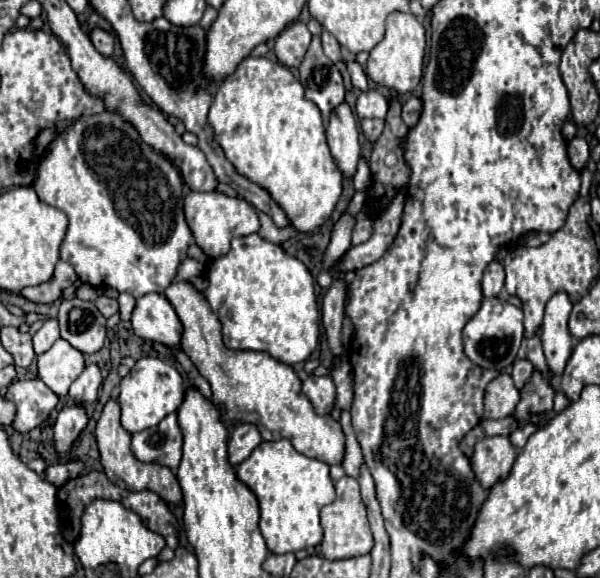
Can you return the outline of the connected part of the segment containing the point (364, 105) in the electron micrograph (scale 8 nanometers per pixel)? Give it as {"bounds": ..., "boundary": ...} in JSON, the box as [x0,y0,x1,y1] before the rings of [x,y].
{"bounds":[356,90,388,118],"boundary":[[[366,90],[358,96],[356,114],[360,118],[384,118],[388,112],[388,100],[378,90]]]}

